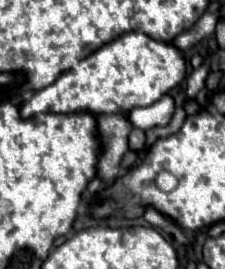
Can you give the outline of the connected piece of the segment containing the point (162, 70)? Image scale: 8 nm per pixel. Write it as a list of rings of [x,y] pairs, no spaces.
[[[127,32],[95,50],[95,54],[83,58],[83,62],[75,64],[71,70],[63,72],[51,86],[37,90],[19,106],[19,116],[31,118],[39,112],[91,112],[95,116],[127,114],[137,106],[151,106],[183,80],[185,60],[175,46],[153,40],[143,32]]]

